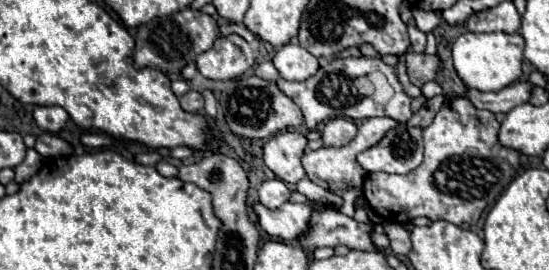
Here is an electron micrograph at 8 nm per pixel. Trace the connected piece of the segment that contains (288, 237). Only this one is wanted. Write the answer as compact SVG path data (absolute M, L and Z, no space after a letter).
M311 201L307 203L283 203L279 209L269 211L261 203L255 205L255 213L259 215L259 225L263 231L267 231L271 237L279 237L283 241L297 241L301 239L311 225L311 215L315 211L323 211L321 205L315 205Z

